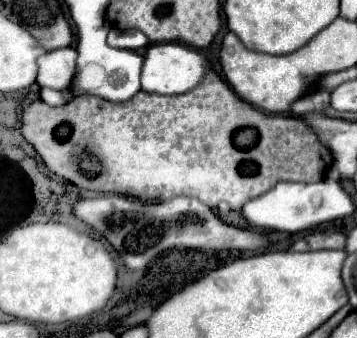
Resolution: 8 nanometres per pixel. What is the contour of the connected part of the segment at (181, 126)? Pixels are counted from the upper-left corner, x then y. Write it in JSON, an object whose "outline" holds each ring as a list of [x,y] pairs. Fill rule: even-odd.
{"outline":[[[210,65],[208,77],[196,89],[182,95],[140,91],[132,101],[120,105],[92,95],[78,95],[62,107],[34,101],[22,113],[22,135],[34,145],[52,173],[82,189],[118,195],[126,193],[140,201],[166,201],[176,195],[186,195],[200,199],[208,207],[226,201],[232,209],[240,209],[246,201],[264,195],[280,181],[320,181],[332,167],[332,155],[326,153],[326,147],[306,121],[292,115],[268,115],[254,109],[244,103]],[[60,125],[70,129],[66,139],[56,137]]]}

